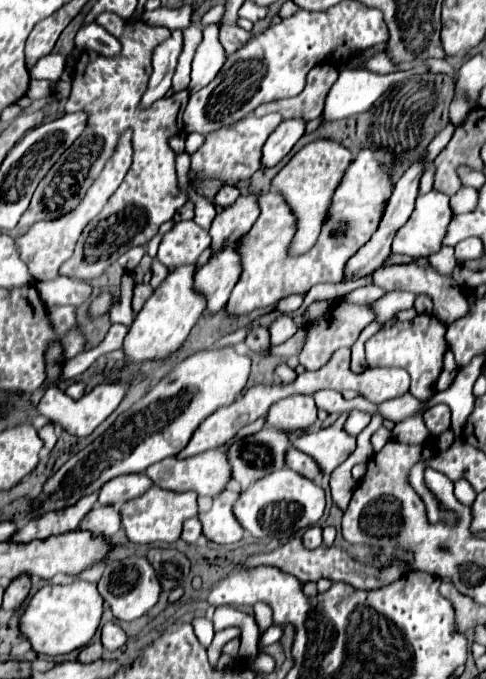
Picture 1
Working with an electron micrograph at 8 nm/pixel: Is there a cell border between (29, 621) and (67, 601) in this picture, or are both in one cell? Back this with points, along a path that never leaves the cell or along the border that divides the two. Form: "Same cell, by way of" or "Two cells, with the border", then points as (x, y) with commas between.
Same cell, by way of (48, 605)

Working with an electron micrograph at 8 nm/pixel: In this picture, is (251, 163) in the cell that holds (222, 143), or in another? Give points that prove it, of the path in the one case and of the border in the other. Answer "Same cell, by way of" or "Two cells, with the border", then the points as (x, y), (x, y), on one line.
Same cell, by way of (236, 154)

